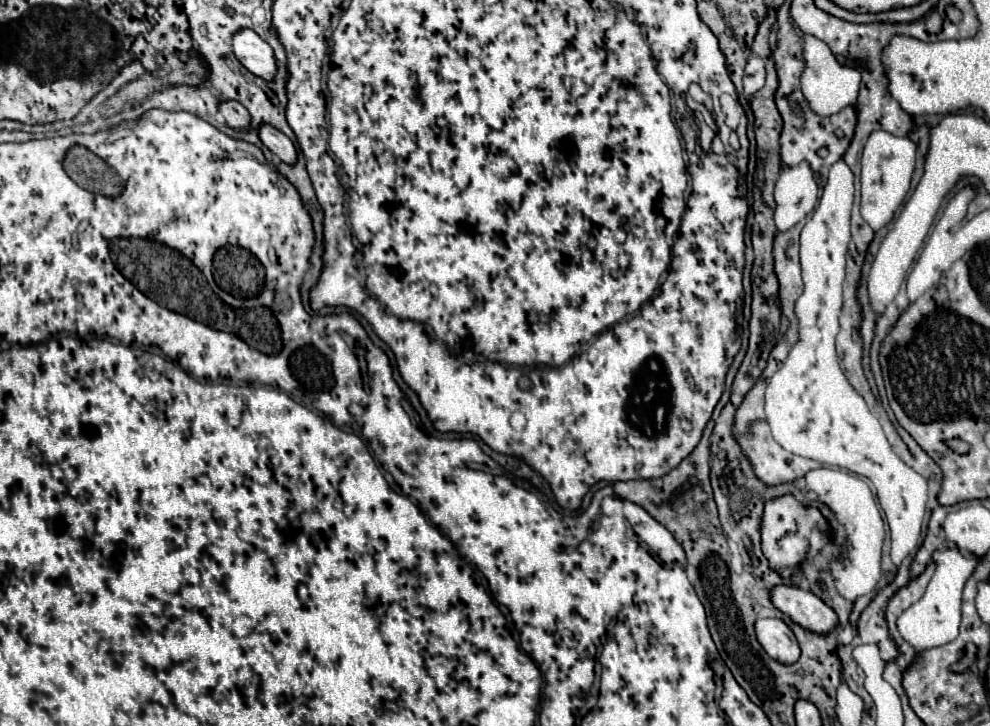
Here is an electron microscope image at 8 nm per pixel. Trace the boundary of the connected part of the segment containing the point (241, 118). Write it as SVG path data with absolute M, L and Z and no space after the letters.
M229 99L229 101L221 101L219 103L219 113L225 117L227 125L233 127L233 129L247 129L249 127L249 111L237 103L235 99Z

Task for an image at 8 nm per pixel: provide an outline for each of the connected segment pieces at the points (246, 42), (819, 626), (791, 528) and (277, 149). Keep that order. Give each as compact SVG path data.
M241 29L233 35L233 53L253 75L273 79L277 71L273 49L253 29Z
M775 585L771 589L773 605L789 615L801 627L815 633L829 633L837 625L835 611L815 593L795 585Z
M783 495L779 499L765 503L765 513L761 521L761 541L763 541L763 553L769 559L769 565L779 571L783 577L789 577L799 561L807 557L809 551L809 533L811 529L827 531L827 521L823 521L823 515L815 507L801 507L797 505L793 495Z
M263 123L259 127L259 139L263 141L265 147L269 147L281 161L285 163L295 163L297 161L297 151L291 143L291 139L277 131L277 127L269 127L269 123Z

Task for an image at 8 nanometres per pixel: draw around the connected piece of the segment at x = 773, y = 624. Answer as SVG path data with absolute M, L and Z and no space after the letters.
M757 619L755 621L755 633L757 641L763 645L763 649L781 663L795 663L799 659L799 645L789 629L789 625L783 619Z

